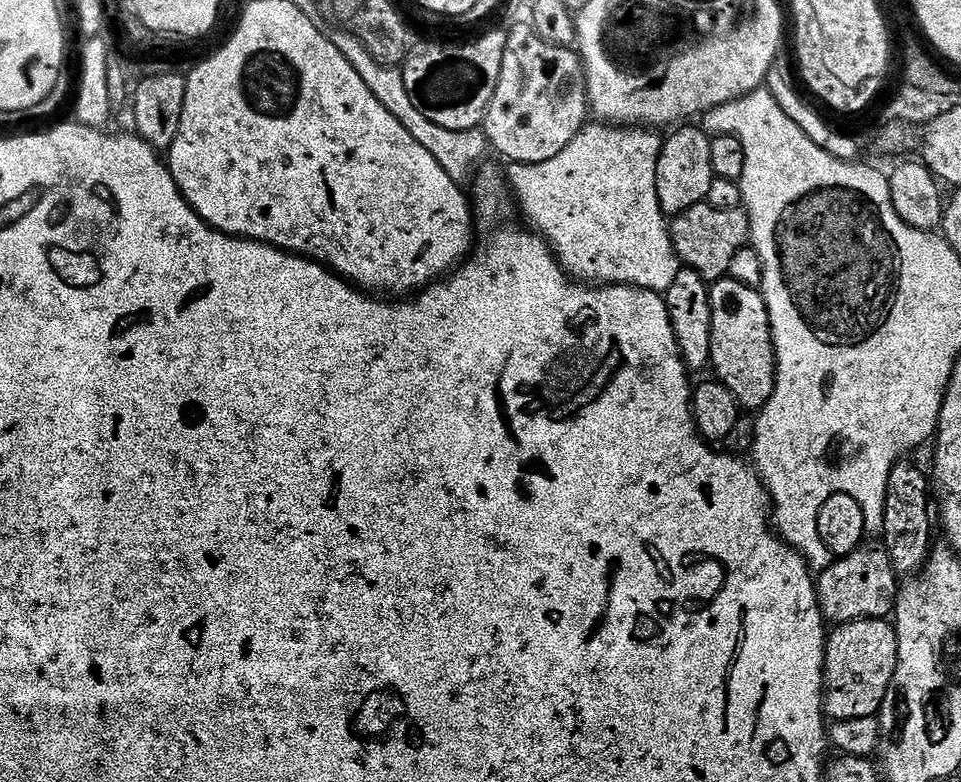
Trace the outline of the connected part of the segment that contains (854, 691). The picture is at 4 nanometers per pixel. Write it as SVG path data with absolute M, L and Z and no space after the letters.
M865 618L852 620L849 624L833 627L827 633L824 645L824 682L826 691L822 696L822 711L825 717L833 721L860 719L867 716L875 717L883 706L887 688L890 686L892 675L895 674L898 659L896 629L887 619Z

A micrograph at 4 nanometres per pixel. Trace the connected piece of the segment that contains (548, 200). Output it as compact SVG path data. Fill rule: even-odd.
M589 123L554 158L537 164L512 164L507 169L506 180L515 199L516 196L520 199L525 214L541 228L543 239L557 244L560 256L572 271L664 294L673 286L682 262L673 246L670 224L660 209L656 189L656 160L660 157L662 140L655 136L655 131L628 127L632 126Z

